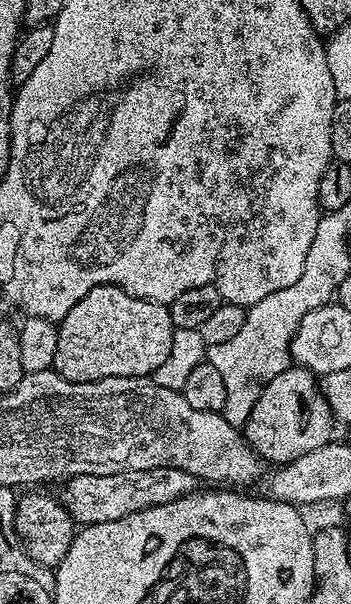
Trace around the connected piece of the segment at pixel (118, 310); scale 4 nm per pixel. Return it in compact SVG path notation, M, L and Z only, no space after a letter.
M117 286L90 288L58 323L54 369L71 382L147 378L170 356L175 330L163 302L135 298Z

